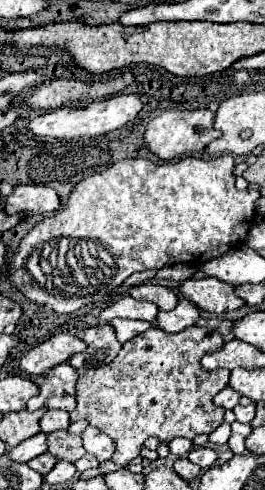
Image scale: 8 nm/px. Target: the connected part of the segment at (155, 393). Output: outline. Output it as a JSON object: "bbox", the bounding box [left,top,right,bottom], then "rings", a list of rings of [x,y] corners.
{"bbox":[71,326,229,466],"rings":[[[189,326],[183,332],[169,334],[159,328],[149,328],[145,334],[139,334],[137,338],[131,338],[123,344],[117,358],[103,366],[103,368],[81,368],[79,380],[77,380],[77,408],[71,412],[71,422],[77,420],[89,420],[91,426],[105,432],[115,442],[115,452],[111,456],[111,462],[119,466],[127,466],[133,458],[139,456],[143,442],[149,436],[157,436],[159,442],[171,442],[173,438],[195,438],[199,434],[211,434],[217,426],[223,424],[223,412],[219,406],[213,404],[213,396],[221,392],[229,384],[229,370],[213,370],[207,372],[201,366],[201,358],[205,354],[213,354],[221,350],[225,342],[221,340],[219,332],[201,328],[201,326]]]}

